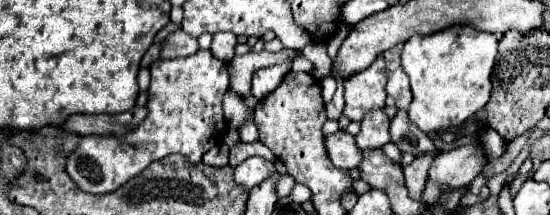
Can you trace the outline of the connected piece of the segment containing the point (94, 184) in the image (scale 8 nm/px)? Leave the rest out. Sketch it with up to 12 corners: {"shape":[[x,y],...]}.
{"shape":[[211,50],[151,64],[149,116],[83,136],[67,174],[115,192],[151,162],[199,164],[223,142],[227,64]]}

